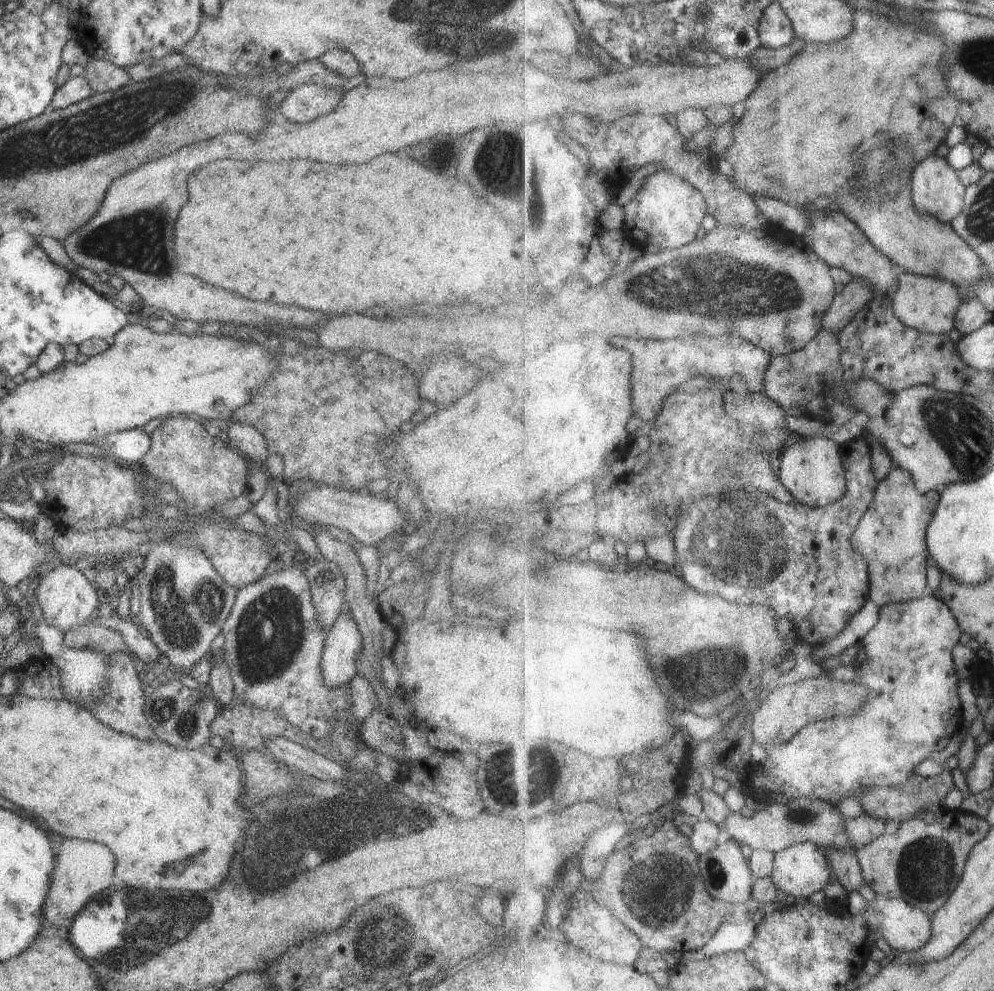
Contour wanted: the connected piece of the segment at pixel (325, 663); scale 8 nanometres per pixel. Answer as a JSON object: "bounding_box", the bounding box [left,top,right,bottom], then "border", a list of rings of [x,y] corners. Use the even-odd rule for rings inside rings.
{"bounding_box":[320,610,362,688],"border":[[[343,610],[334,622],[334,628],[325,635],[320,672],[328,688],[349,686],[356,678],[356,654],[362,646],[362,634],[357,622]]]}

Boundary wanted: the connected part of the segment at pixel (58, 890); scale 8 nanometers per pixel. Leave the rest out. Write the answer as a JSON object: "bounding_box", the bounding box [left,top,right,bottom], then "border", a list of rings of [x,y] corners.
{"bounding_box":[44,840,114,927],"border":[[[62,840],[58,844],[58,856],[56,856],[56,870],[52,872],[48,896],[44,902],[44,920],[49,927],[70,926],[74,921],[74,916],[84,909],[90,902],[92,896],[104,892],[112,884],[114,876],[114,854],[110,848],[98,844],[98,842],[88,842],[88,840]]]}

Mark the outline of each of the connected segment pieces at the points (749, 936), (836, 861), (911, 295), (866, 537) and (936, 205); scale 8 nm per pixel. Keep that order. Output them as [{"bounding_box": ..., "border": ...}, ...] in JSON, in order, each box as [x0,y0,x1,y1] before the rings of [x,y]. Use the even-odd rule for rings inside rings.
[{"bounding_box":[708,922,756,954],"border":[[[756,922],[746,924],[727,924],[718,930],[714,936],[712,946],[708,948],[710,954],[724,954],[734,950],[746,950],[756,940]]]},{"bounding_box":[826,848,867,892],"border":[[[855,848],[826,850],[829,860],[834,868],[835,879],[840,882],[848,892],[859,890],[867,883],[864,877],[863,865],[857,857]]]},{"bounding_box":[896,270,964,335],"border":[[[906,270],[898,273],[898,282],[901,282],[896,302],[896,314],[909,327],[922,332],[948,335],[957,328],[958,310],[962,308],[964,300],[960,300],[959,286],[949,280],[942,280],[933,276],[920,276]]]},{"bounding_box":[853,464,942,607],"border":[[[898,464],[894,465],[894,470],[890,472],[890,476],[884,482],[879,482],[876,500],[862,519],[861,525],[858,527],[858,534],[853,536],[854,546],[869,562],[871,599],[878,606],[883,607],[894,602],[912,602],[929,593],[927,568],[934,558],[929,553],[929,541],[926,542],[926,534],[928,534],[928,526],[938,510],[940,498],[942,496],[937,490],[933,490],[930,494],[922,494],[918,490],[914,475]]]},{"bounding_box":[913,154,967,223],"border":[[[934,154],[915,170],[913,175],[913,197],[918,210],[938,218],[945,223],[951,223],[964,212],[967,201],[967,186],[961,179],[959,171],[948,162],[947,158]]]}]

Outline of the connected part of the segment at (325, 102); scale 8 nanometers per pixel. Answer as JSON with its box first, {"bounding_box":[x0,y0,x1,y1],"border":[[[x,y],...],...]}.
{"bounding_box":[278,84,344,122],"border":[[[301,84],[288,92],[278,110],[292,122],[310,122],[328,110],[336,110],[344,90],[341,87],[320,88],[315,84]]]}

